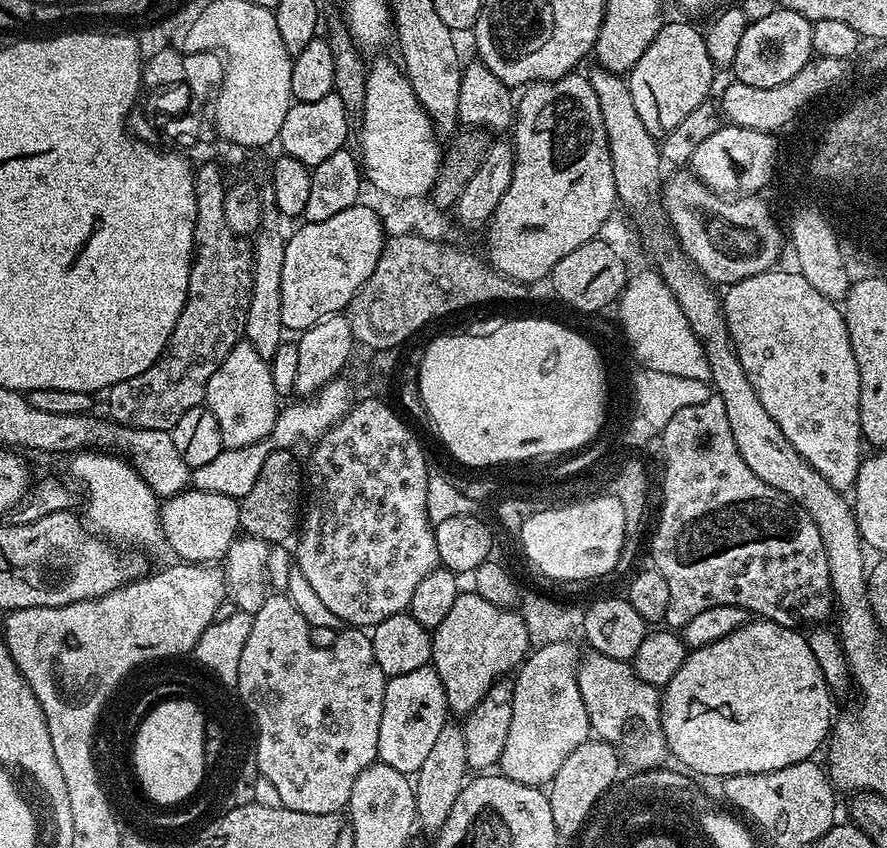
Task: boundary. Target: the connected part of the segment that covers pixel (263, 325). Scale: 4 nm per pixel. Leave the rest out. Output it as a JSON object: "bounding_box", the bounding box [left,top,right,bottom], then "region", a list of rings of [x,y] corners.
{"bounding_box":[244,186,294,361],"region":[[[271,186],[260,188],[260,206],[264,213],[252,248],[252,297],[246,314],[244,336],[247,343],[252,344],[254,350],[258,350],[258,354],[262,354],[264,360],[271,361],[272,355],[286,335],[282,322],[282,262],[286,259],[286,246],[289,236],[294,231],[294,220],[278,210]]]}

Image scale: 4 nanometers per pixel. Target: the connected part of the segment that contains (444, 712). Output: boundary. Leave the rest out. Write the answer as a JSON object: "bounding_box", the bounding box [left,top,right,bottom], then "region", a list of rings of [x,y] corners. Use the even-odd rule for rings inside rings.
{"bounding_box":[378,668,449,774],"region":[[[419,668],[410,670],[410,674],[398,674],[387,677],[382,702],[382,726],[378,726],[378,760],[386,766],[394,766],[394,770],[405,774],[416,774],[422,762],[429,756],[441,733],[444,724],[449,723],[448,699],[442,686],[442,678],[438,678],[435,668]]]}

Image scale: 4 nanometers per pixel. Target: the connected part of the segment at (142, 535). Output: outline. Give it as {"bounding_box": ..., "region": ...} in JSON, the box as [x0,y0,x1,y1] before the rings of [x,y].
{"bounding_box":[71,450,164,550],"region":[[[81,450],[71,460],[71,479],[88,484],[87,523],[93,533],[112,542],[129,540],[132,543],[129,545],[140,550],[152,548],[164,540],[164,531],[160,525],[161,501],[125,457],[107,450]]]}

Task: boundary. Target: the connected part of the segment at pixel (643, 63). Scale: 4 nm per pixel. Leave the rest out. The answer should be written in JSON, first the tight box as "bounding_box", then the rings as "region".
{"bounding_box":[626,19,714,138],"region":[[[669,19],[658,30],[654,42],[646,46],[646,54],[627,73],[626,79],[634,106],[638,109],[638,118],[657,138],[667,136],[678,122],[690,118],[690,110],[709,99],[708,91],[712,88],[714,65],[710,50],[706,50],[704,32],[692,24],[683,24],[680,20]]]}

